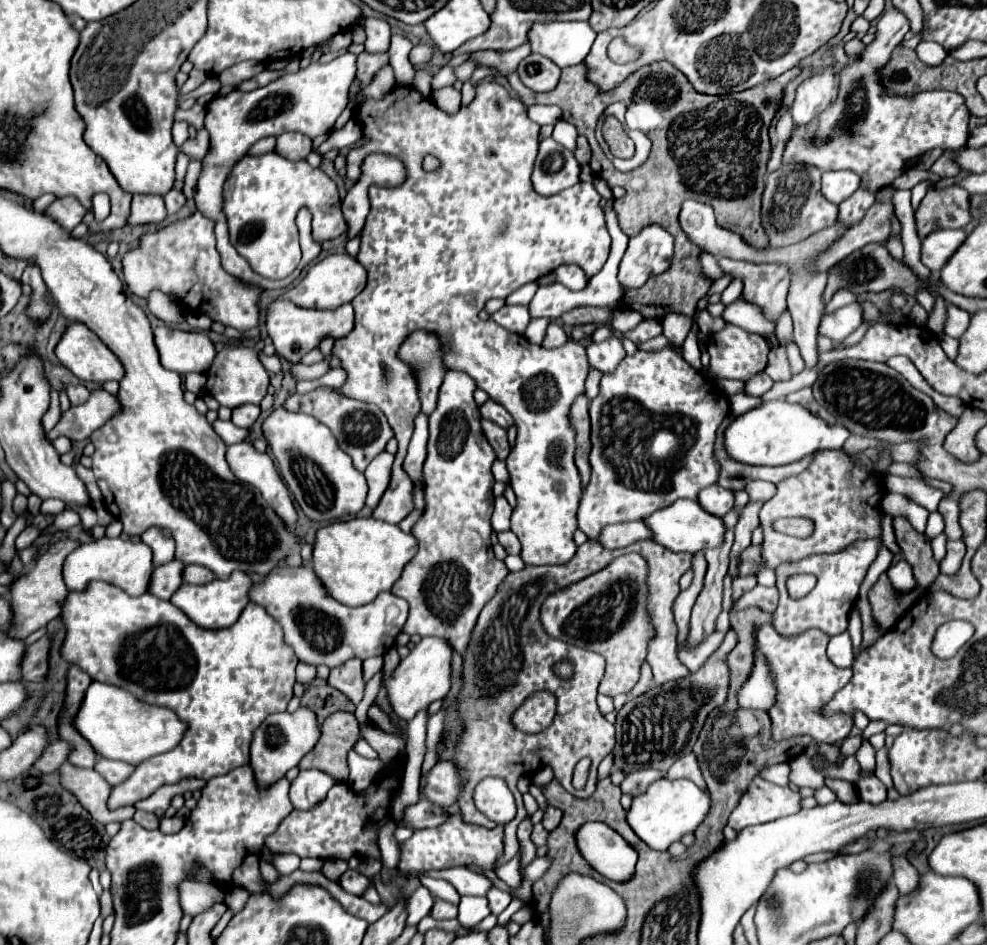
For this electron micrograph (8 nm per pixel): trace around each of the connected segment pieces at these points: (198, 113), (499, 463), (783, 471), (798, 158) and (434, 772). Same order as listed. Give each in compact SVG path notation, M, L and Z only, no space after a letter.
M195 104L191 110L181 110L181 108L177 108L175 120L191 122L191 124L195 124L195 128L199 130L199 128L203 126L203 106L201 106L201 104Z
M496 459L492 465L492 475L495 481L508 483L509 473L507 472L505 461Z
M715 450L715 460L721 466L717 484L723 488L729 488L729 490L743 490L749 480L769 480L769 482L777 484L787 476L801 474L811 464L811 456L805 456L803 460L795 462L795 464L787 464L787 466L775 466L775 468L747 466L747 464L739 464L739 462L731 460L725 450L723 452Z
M897 10L883 12L871 44L859 58L847 62L839 72L839 92L835 100L811 124L793 128L785 144L783 164L811 164L819 170L853 170L861 176L863 190L879 192L903 176L913 160L933 148L957 150L967 144L969 110L957 92L935 90L915 96L897 96L883 86L881 70L891 52L909 32L907 18Z
M437 762L427 774L421 776L423 778L423 786L421 786L421 796L425 800L431 800L433 804L439 804L441 808L451 808L457 806L457 794L459 794L459 778L455 774L455 764L453 762Z

